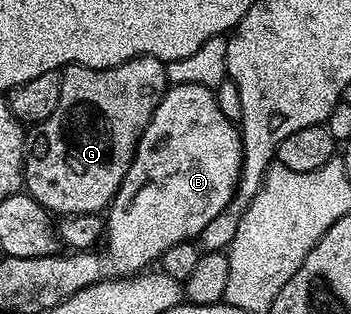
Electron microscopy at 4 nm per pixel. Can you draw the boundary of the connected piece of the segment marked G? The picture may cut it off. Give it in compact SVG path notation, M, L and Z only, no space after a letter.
M134 58L125 64L117 64L113 68L98 70L88 66L65 66L62 71L61 80L61 100L57 100L57 109L49 120L38 122L36 126L30 127L29 133L25 138L25 149L23 152L23 181L26 193L36 199L52 215L66 216L69 214L98 214L106 211L114 200L115 194L121 188L121 180L125 180L125 172L129 172L129 164L133 164L135 159L135 149L153 116L153 112L161 104L164 94L169 89L169 81L166 76L165 64L159 58Z

